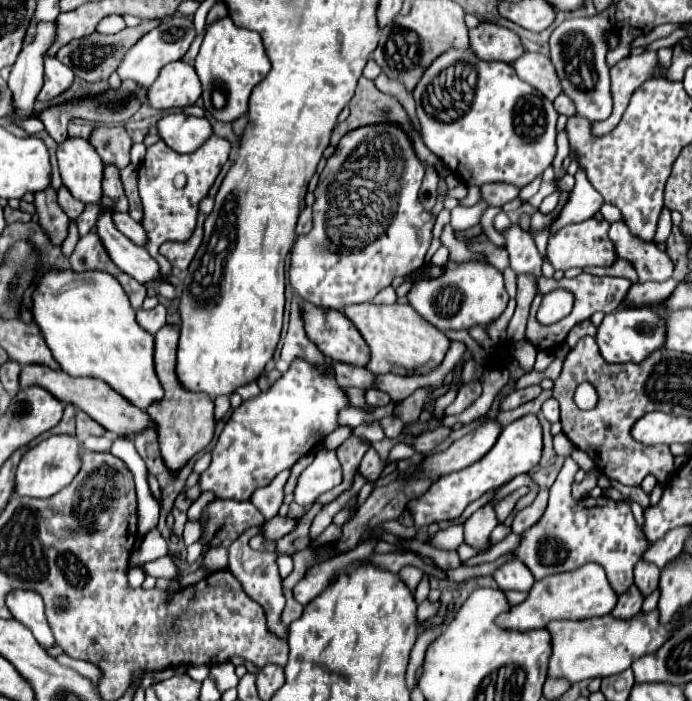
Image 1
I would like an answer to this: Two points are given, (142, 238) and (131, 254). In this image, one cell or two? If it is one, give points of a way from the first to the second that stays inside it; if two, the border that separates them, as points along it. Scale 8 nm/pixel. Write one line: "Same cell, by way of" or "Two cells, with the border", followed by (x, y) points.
Two cells, with the border (113, 212), (113, 218), (116, 227), (126, 237), (128, 237), (130, 241), (133, 241), (136, 245), (145, 247)

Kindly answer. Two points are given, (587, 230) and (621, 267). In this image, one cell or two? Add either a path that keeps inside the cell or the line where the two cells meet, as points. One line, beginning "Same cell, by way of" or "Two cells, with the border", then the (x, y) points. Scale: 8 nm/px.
Two cells, with the border (582, 271), (583, 268), (587, 266), (605, 267), (613, 265), (616, 262), (616, 259), (618, 258)

